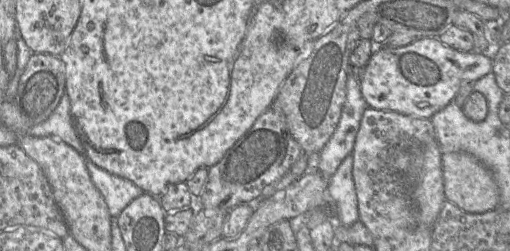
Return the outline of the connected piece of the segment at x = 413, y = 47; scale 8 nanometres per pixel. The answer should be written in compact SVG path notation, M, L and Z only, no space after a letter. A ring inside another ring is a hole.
M438 38L414 40L398 48L375 47L359 77L361 93L373 109L394 111L418 118L431 117L454 100L462 82L475 82L492 70L492 60L480 52L462 52L444 45Z

